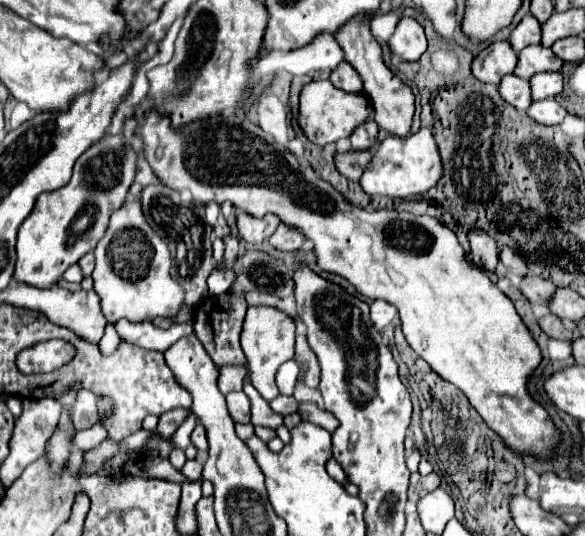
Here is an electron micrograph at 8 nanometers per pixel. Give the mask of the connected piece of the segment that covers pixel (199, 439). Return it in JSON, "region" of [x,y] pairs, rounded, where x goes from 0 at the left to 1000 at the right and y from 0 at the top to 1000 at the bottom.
{"region":[[[338,789],[335,800],[328,804],[328,830],[338,838],[338,841],[356,841],[356,819],[352,819],[352,804],[349,797]]]}

